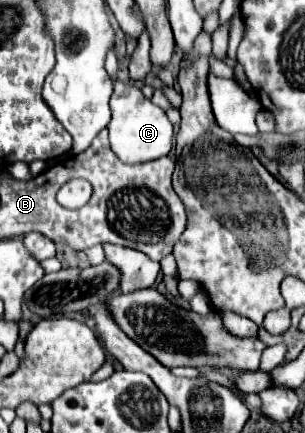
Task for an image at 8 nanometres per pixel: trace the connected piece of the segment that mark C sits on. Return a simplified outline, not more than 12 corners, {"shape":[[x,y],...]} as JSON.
{"shape":[[115,79],[109,141],[125,163],[171,151],[173,125]]}

